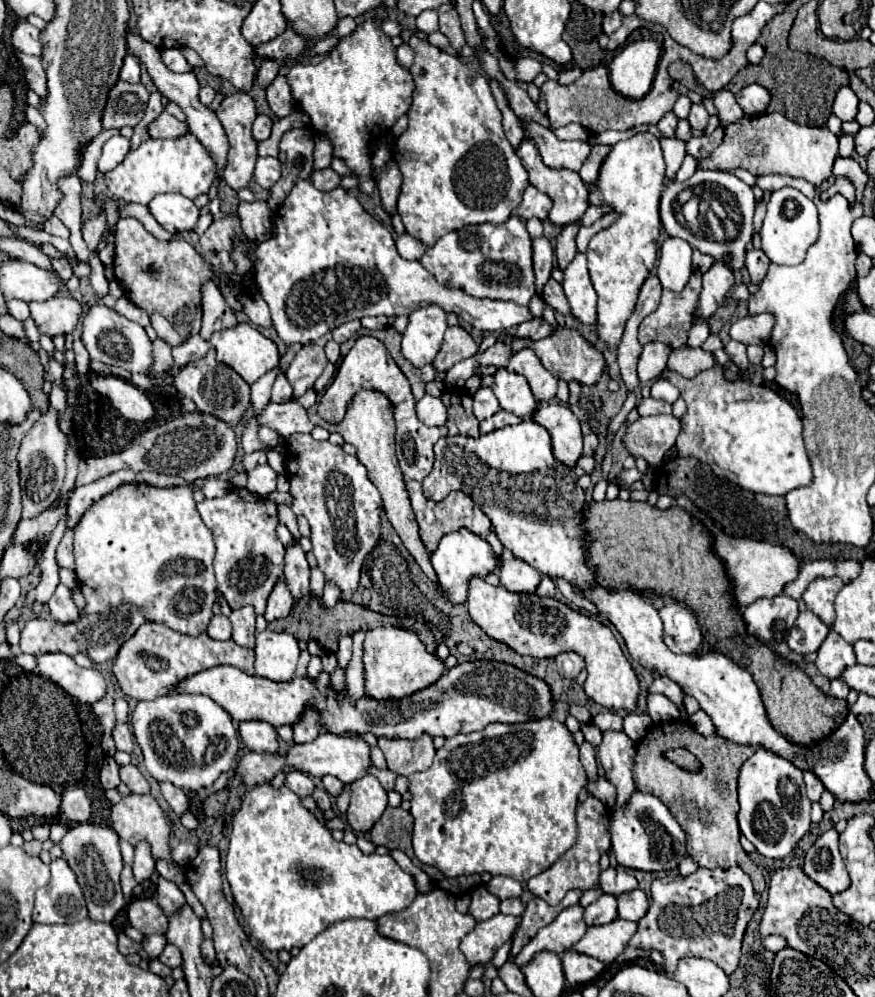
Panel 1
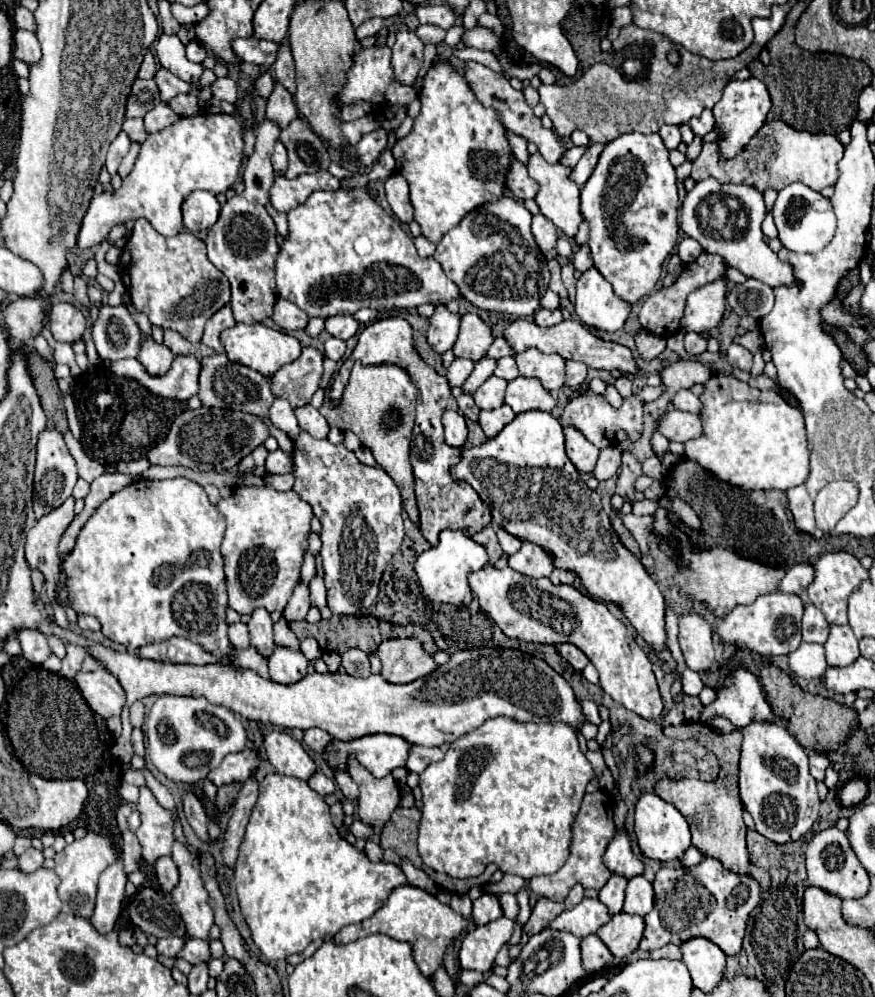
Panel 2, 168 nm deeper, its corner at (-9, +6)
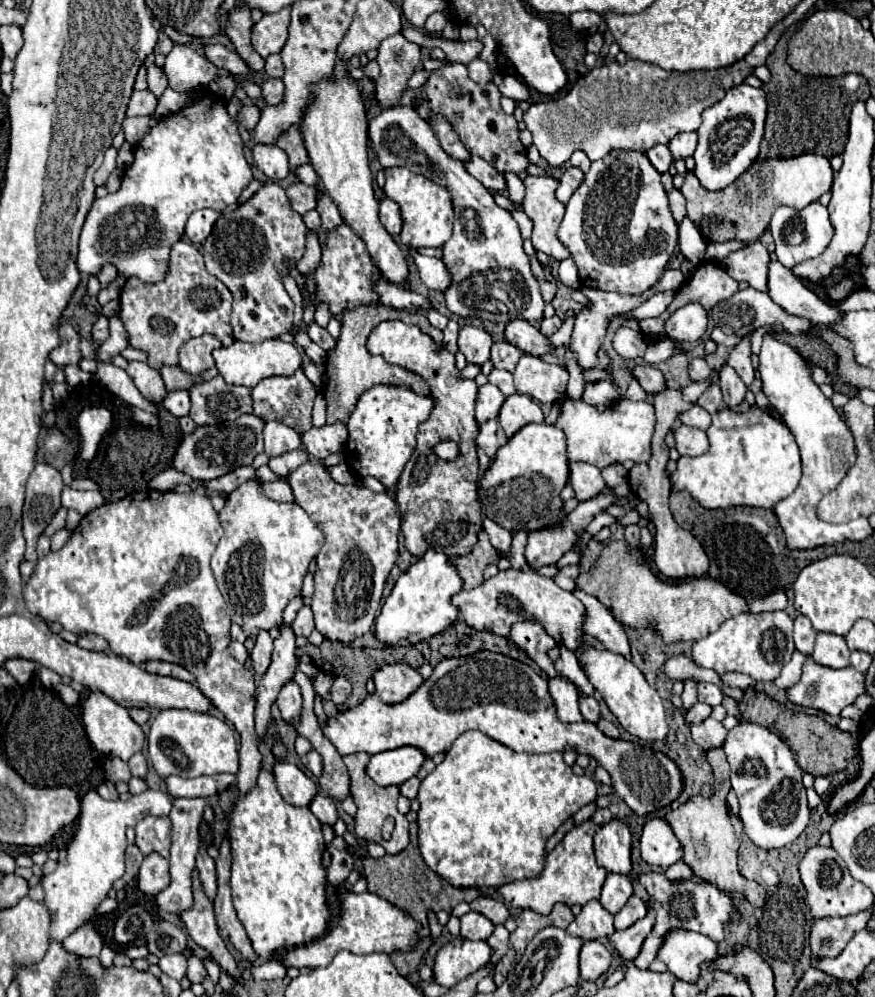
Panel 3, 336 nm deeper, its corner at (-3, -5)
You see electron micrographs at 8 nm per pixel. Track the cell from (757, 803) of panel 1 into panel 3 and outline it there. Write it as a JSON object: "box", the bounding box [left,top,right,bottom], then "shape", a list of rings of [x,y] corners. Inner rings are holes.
{"box":[723,721,811,849],"shape":[[[741,721],[737,727],[733,727],[727,735],[725,747],[723,747],[727,761],[731,765],[731,787],[735,789],[739,797],[739,819],[743,821],[745,833],[749,839],[761,847],[761,849],[779,849],[789,843],[793,843],[807,827],[811,811],[807,807],[807,797],[805,797],[805,787],[801,783],[803,771],[799,769],[793,751],[781,741],[775,733],[771,733],[763,725],[755,725],[749,721]]]}

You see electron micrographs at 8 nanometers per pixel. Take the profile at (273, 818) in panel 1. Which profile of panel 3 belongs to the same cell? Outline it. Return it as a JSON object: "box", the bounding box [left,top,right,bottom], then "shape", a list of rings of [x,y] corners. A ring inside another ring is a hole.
{"box":[227,769,331,963],"shape":[[[261,769],[257,785],[245,793],[233,807],[227,837],[231,843],[231,899],[239,921],[243,923],[253,949],[259,955],[259,961],[265,963],[289,947],[307,945],[321,937],[331,921],[331,911],[325,903],[325,867],[321,863],[325,843],[321,833],[321,823],[309,809],[293,809],[285,805],[283,797],[275,787],[275,777],[271,771]]]}

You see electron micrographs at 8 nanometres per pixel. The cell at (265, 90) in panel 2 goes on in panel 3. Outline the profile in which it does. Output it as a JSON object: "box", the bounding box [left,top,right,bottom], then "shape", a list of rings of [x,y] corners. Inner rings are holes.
{"box":[237,103,259,131],"shape":[[[251,103],[251,105],[245,105],[241,111],[239,111],[239,115],[237,115],[237,121],[247,129],[247,131],[253,131],[255,129],[255,125],[257,125],[257,121],[259,121],[259,107],[255,105],[255,103]]]}

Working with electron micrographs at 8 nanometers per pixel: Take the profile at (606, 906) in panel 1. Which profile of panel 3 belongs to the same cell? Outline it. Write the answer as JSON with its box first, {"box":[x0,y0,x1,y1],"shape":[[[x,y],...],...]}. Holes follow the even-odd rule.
{"box":[599,873,633,913],"shape":[[[609,873],[607,881],[603,885],[601,897],[599,901],[603,903],[603,907],[611,913],[617,913],[619,909],[623,909],[623,905],[627,903],[627,899],[633,895],[633,885],[631,879],[627,875],[617,875],[617,873]]]}

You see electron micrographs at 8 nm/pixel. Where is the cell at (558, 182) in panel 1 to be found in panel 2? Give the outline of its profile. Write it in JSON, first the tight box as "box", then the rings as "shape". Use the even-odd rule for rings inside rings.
{"box":[529,152,583,236],"shape":[[[539,152],[531,154],[529,158],[529,174],[533,180],[539,182],[539,192],[535,196],[535,202],[539,204],[541,208],[541,214],[545,214],[559,230],[563,230],[567,236],[575,236],[577,234],[577,228],[583,220],[581,216],[581,188],[569,178],[571,174],[571,168],[569,166],[563,166],[563,164],[549,164]]]}

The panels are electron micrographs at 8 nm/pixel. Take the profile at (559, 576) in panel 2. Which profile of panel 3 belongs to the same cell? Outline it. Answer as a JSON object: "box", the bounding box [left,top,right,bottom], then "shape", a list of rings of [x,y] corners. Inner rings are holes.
{"box":[555,565,579,591],"shape":[[[567,565],[559,571],[559,575],[555,577],[555,583],[565,591],[573,591],[577,575],[579,575],[579,565]]]}

